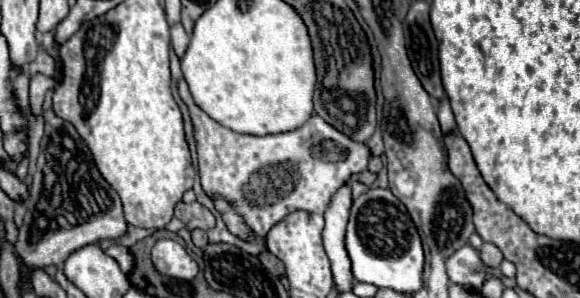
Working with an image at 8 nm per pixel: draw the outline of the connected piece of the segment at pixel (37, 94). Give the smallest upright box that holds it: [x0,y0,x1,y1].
[29,74,55,114]

